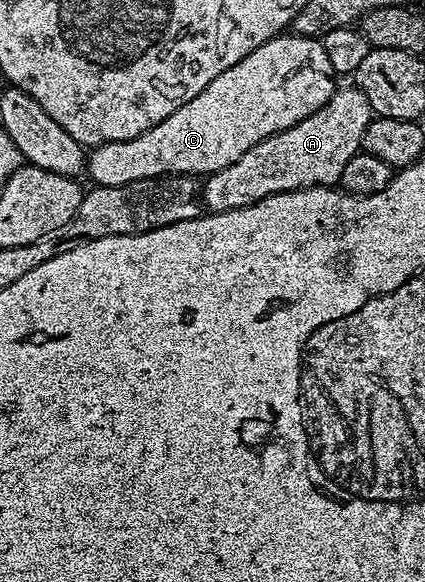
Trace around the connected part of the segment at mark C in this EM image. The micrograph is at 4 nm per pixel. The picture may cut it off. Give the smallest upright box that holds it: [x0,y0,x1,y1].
[87,33,333,186]

